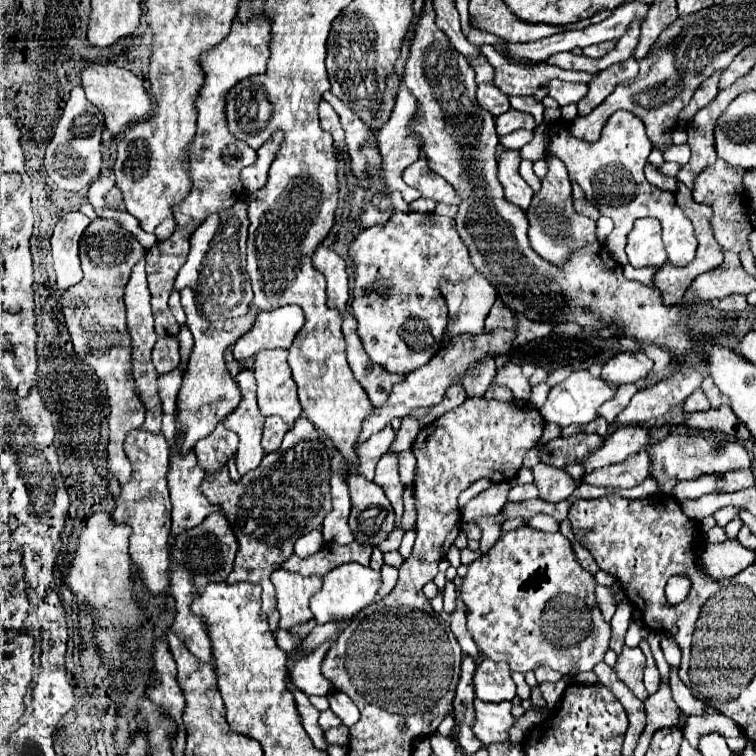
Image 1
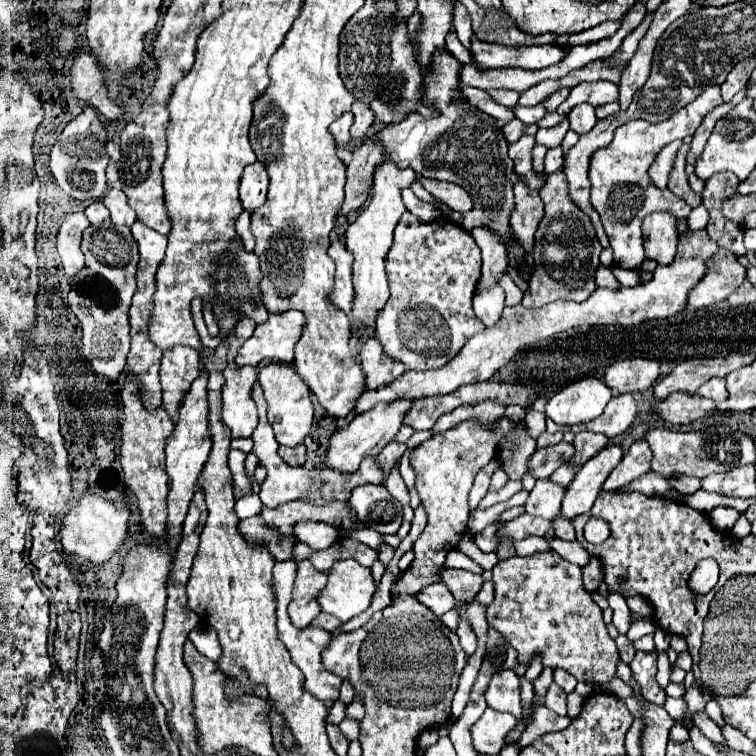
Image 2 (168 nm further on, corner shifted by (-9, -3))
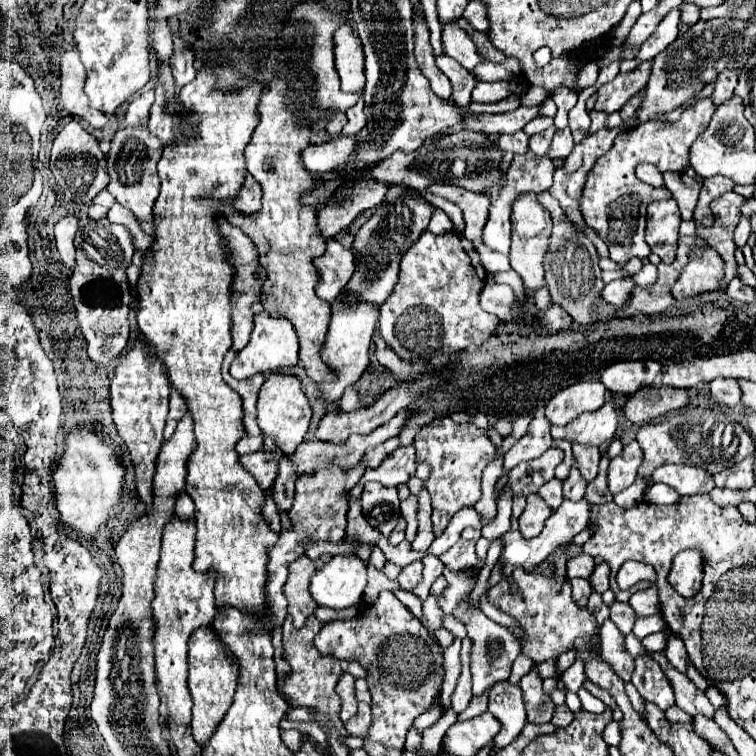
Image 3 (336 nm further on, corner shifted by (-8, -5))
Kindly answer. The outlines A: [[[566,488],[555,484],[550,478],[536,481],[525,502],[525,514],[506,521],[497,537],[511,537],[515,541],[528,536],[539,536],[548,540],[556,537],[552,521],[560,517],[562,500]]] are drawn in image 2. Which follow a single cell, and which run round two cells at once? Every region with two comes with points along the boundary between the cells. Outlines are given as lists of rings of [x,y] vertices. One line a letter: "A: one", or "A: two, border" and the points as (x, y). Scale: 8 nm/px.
A: two, border (525, 513), (538, 517), (551, 521)

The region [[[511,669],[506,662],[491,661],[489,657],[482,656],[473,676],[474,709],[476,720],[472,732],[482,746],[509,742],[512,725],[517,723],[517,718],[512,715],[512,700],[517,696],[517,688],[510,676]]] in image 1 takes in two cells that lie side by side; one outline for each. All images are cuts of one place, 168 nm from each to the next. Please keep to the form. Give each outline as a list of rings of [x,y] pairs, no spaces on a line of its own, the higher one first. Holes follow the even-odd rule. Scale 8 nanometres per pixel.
[[[482,656],[473,676],[475,698],[490,703],[512,702],[517,696],[517,688],[510,674],[506,662],[491,661]]]
[[[474,699],[476,720],[472,732],[482,746],[509,742],[512,725],[517,723],[517,718],[512,715],[513,704],[510,701],[490,703]]]

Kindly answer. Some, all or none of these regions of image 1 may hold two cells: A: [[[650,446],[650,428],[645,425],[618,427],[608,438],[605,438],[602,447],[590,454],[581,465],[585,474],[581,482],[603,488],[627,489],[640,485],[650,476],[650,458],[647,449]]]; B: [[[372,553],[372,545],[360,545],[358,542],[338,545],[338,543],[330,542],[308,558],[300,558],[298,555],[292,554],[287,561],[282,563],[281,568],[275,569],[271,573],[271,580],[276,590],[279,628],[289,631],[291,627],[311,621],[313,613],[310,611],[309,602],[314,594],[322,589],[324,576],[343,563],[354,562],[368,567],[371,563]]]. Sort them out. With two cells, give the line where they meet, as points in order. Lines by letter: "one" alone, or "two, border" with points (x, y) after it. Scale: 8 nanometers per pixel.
A: two, border (646, 450), (639, 450), (621, 462), (604, 465), (585, 473)
B: two, border (281, 568), (288, 572), (316, 575), (322, 578)

